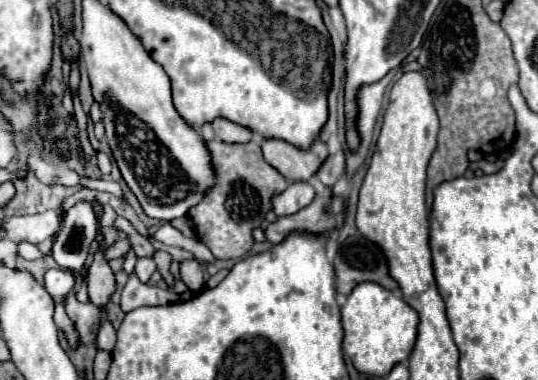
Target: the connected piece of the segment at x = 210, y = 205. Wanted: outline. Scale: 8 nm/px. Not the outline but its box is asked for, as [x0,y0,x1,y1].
[189,139,287,259]

